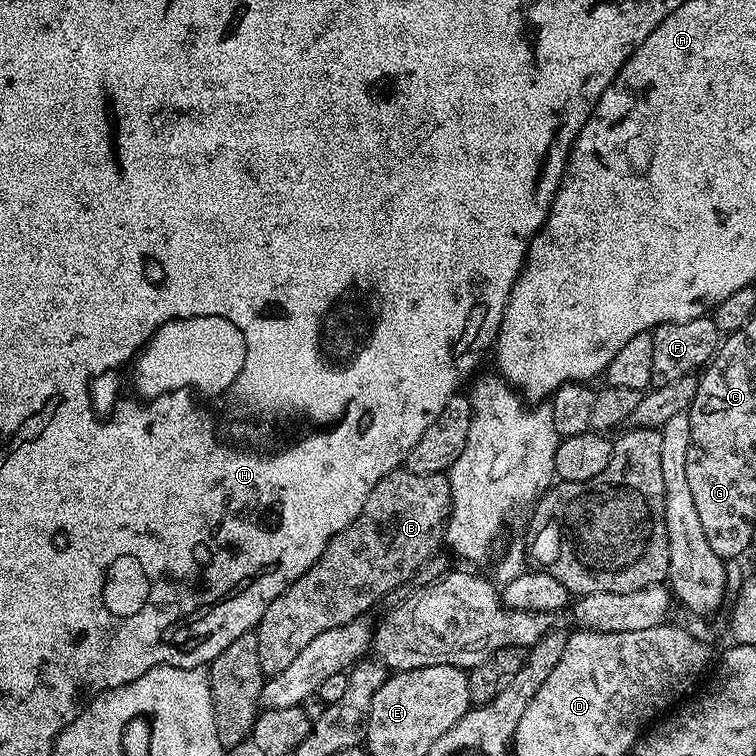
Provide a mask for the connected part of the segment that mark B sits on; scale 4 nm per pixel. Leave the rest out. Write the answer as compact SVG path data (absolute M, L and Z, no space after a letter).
M401 466L395 468L390 474L386 474L386 478L382 478L382 482L378 482L378 486L374 486L374 490L370 490L370 498L366 498L366 506L362 506L362 514L358 514L358 518L354 518L354 522L350 522L350 526L346 526L346 530L337 532L329 540L326 550L322 550L318 562L314 562L314 566L310 570L306 570L306 574L302 574L302 578L294 581L286 591L278 594L278 598L274 598L274 602L270 602L266 614L262 614L262 618L254 631L258 638L258 662L262 662L262 670L265 674L286 670L286 666L290 666L290 662L294 662L294 658L298 658L298 654L302 654L302 650L306 646L310 646L310 642L314 642L314 638L318 638L318 634L322 634L322 630L330 630L334 626L342 626L346 622L363 617L365 614L368 614L364 612L370 611L387 592L392 592L395 588L402 587L411 576L413 579L420 569L441 551L440 548L444 544L444 528L448 524L448 514L451 507L450 482L445 473L435 472L434 474L423 476L409 470L407 467Z

